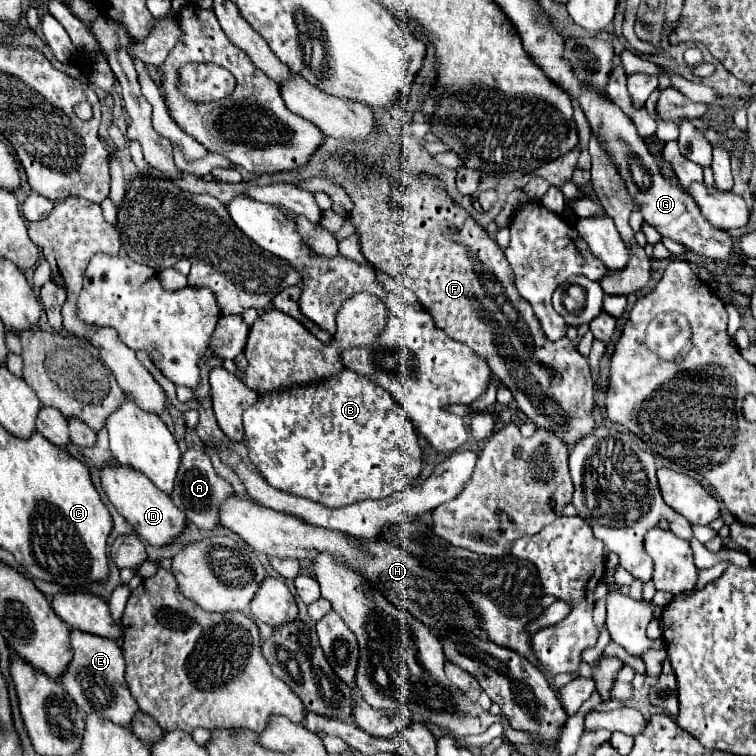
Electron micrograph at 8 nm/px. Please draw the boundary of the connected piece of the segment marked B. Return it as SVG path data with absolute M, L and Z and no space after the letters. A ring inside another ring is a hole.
M343 369L339 375L319 383L259 395L255 405L245 409L243 427L251 463L275 489L307 497L327 507L389 497L407 489L423 467L419 437L415 435L411 417L403 413L403 405L395 405L395 399L385 389L379 389L359 373L351 373L351 369Z

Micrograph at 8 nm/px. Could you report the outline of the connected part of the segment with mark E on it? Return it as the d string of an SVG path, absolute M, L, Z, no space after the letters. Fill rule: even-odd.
M71 631L71 649L75 655L67 673L61 677L61 683L69 691L73 701L85 713L99 713L121 727L131 727L131 721L139 713L139 705L131 697L131 691L127 687L125 659L117 643L103 637L91 637L89 633Z

